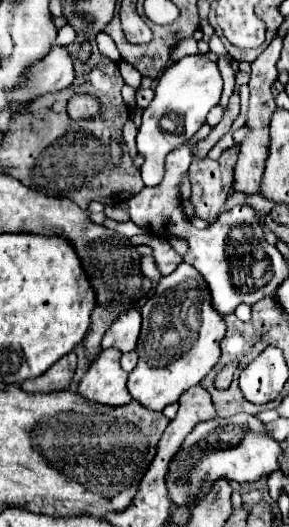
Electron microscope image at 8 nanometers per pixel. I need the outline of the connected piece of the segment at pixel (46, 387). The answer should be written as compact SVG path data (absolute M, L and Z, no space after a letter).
M69 353L61 357L49 371L45 371L41 377L33 381L23 381L21 389L27 393L53 393L53 391L63 391L69 387L73 375L77 369L77 357L75 353Z

